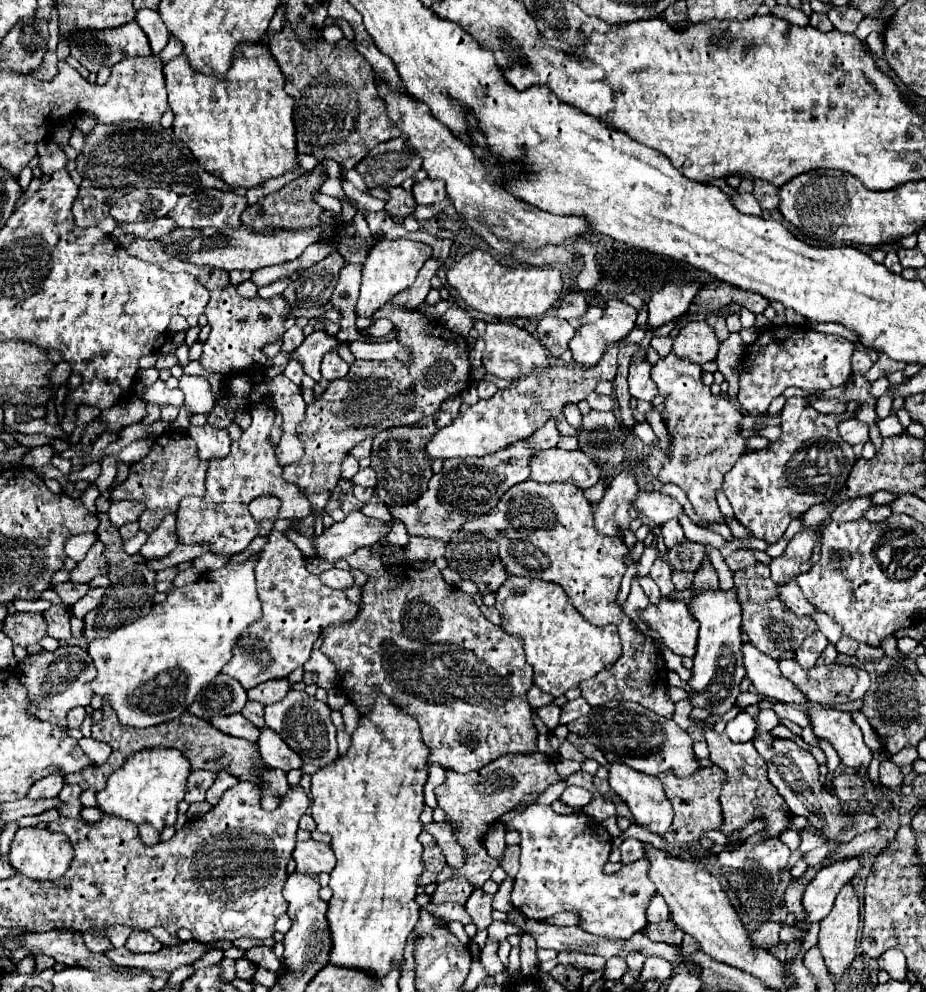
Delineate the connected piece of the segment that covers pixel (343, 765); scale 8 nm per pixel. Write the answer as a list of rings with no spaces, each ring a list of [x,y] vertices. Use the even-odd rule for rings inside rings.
[[[379,696],[375,700],[375,708],[359,718],[359,726],[351,734],[349,750],[313,774],[311,816],[317,822],[319,832],[329,832],[333,836],[331,848],[337,856],[337,866],[329,880],[333,898],[329,900],[327,910],[327,920],[333,934],[331,964],[361,968],[373,976],[385,976],[393,962],[403,966],[407,936],[419,920],[415,890],[423,872],[423,846],[417,836],[423,830],[419,814],[425,808],[423,786],[427,782],[427,758],[429,748],[421,740],[417,720],[403,708],[395,706],[387,696]]]

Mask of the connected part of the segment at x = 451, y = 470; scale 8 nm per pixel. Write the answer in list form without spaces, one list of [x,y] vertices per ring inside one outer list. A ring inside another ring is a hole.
[[[547,422],[541,430],[537,430],[531,440],[523,440],[519,444],[513,444],[511,448],[505,448],[505,452],[487,454],[481,458],[449,458],[443,462],[441,472],[433,474],[429,480],[427,492],[407,504],[407,506],[388,506],[391,516],[407,526],[409,536],[421,536],[421,538],[435,538],[441,542],[449,542],[453,534],[457,534],[465,522],[475,520],[489,512],[499,498],[515,484],[521,484],[531,478],[529,460],[537,452],[543,452],[547,448],[555,448],[559,442],[559,432],[555,428],[555,422]]]

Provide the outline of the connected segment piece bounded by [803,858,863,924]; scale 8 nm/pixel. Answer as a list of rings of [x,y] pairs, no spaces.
[[[849,858],[843,862],[835,862],[831,866],[825,866],[817,878],[807,886],[803,896],[803,906],[807,910],[807,922],[821,922],[827,912],[831,912],[833,902],[841,888],[849,884],[857,872],[863,868],[863,862],[859,858]]]

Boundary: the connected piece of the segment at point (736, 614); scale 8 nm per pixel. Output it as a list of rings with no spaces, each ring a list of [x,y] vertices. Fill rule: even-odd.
[[[673,590],[669,594],[671,600],[681,600],[687,604],[691,616],[701,624],[699,628],[699,642],[697,642],[697,654],[693,658],[693,678],[689,680],[689,686],[695,688],[695,696],[691,696],[693,706],[699,708],[711,708],[717,710],[719,716],[731,710],[739,696],[739,684],[745,678],[745,666],[743,666],[743,652],[741,652],[741,604],[737,600],[737,590]]]

